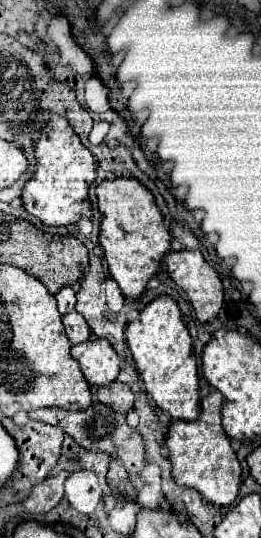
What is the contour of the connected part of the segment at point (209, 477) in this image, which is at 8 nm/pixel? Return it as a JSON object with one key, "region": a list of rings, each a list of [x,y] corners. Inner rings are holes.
{"region":[[[215,390],[201,400],[201,414],[193,422],[173,420],[165,438],[169,450],[167,458],[173,466],[171,474],[179,486],[195,488],[207,502],[217,506],[231,506],[241,484],[241,466],[231,448],[231,442],[221,426],[223,396]]]}

